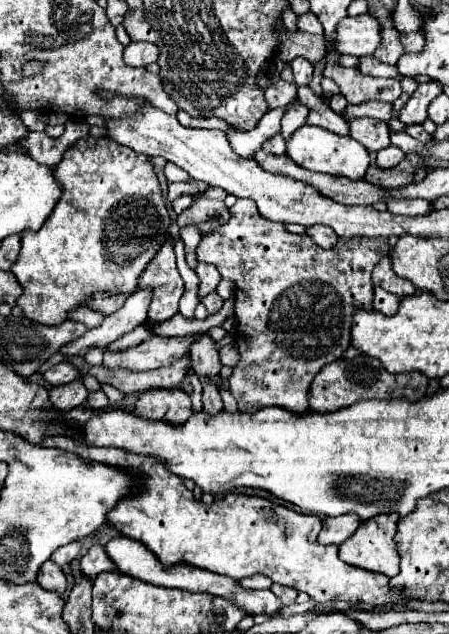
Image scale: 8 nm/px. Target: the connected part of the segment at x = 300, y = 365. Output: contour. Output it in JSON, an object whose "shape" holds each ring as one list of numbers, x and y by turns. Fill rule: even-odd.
{"shape":[[238,200,228,224,202,236,198,260,214,264,222,278,234,282,236,330,234,342,240,350,240,362,228,380,228,388,238,400,240,412,256,412,264,406,282,406,292,412,306,412,310,402,310,384,322,366,338,360,350,346,350,326,354,308,372,308,372,268,378,258,390,252,386,240,342,238,334,248,324,250,308,234,292,234,282,222,272,222,258,214,250,200]]}

